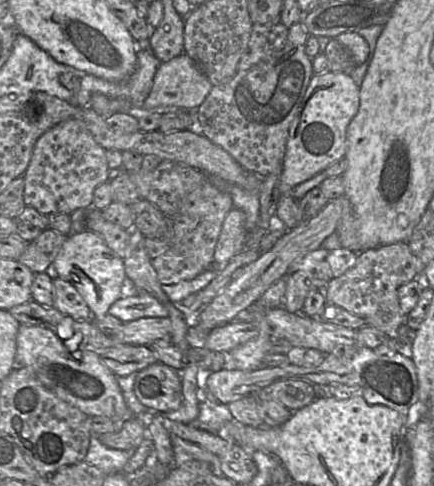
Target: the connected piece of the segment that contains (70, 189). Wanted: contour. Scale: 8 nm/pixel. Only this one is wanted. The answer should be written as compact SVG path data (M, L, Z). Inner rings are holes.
M69 119L54 126L36 142L23 175L24 203L39 213L70 215L79 208L92 207L95 188L111 178L105 149L78 121Z

